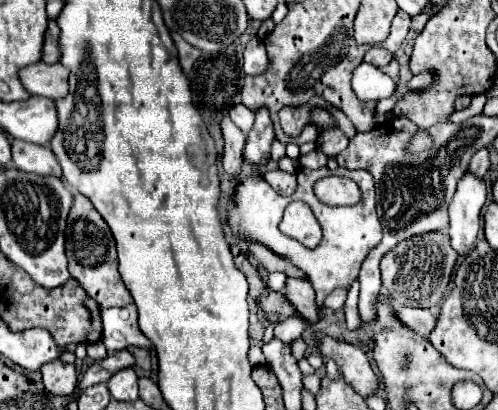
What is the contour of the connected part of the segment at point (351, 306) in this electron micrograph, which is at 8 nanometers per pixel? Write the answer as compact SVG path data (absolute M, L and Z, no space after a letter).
M356 280L350 290L348 290L348 298L346 298L346 326L348 330L358 330L360 328L360 316L358 316L358 295L360 284Z

